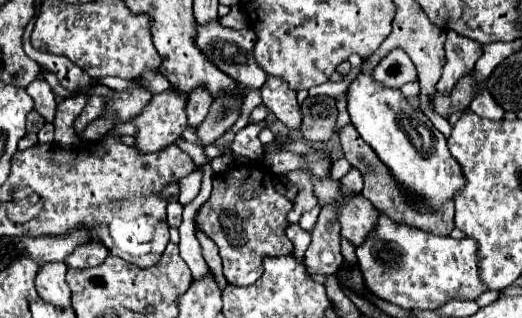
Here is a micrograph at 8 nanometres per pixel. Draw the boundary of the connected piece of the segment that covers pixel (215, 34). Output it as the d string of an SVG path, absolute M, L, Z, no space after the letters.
M216 18L216 22L206 22L204 26L196 24L196 38L194 38L196 46L200 48L202 54L206 54L208 60L212 60L212 64L222 70L224 74L228 74L238 86L246 88L246 90L254 90L260 88L266 82L266 72L256 64L254 56L252 56L252 48L256 42L256 34L252 28L242 28L242 30L232 30L220 24L220 20Z

